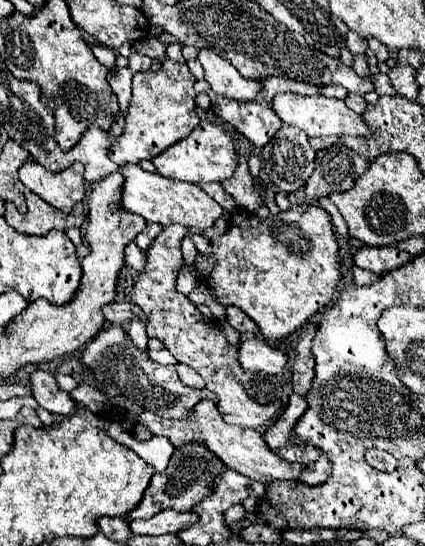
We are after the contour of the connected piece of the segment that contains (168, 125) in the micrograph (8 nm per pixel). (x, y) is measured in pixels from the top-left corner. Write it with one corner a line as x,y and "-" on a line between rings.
166,58
162,62
162,68
160,72
138,72
134,74
132,78
132,100
128,104
128,110
126,110
126,122
124,122
124,130
122,134
116,138
116,142
112,144
112,148
108,150
110,158
124,166
126,162
140,162
142,158
156,158
160,152
164,152
168,146
176,144
180,138
186,138
200,122
198,114
196,114
196,92
194,92
194,82
196,78
190,74
190,68
186,66
186,62
176,62
176,60
170,60

